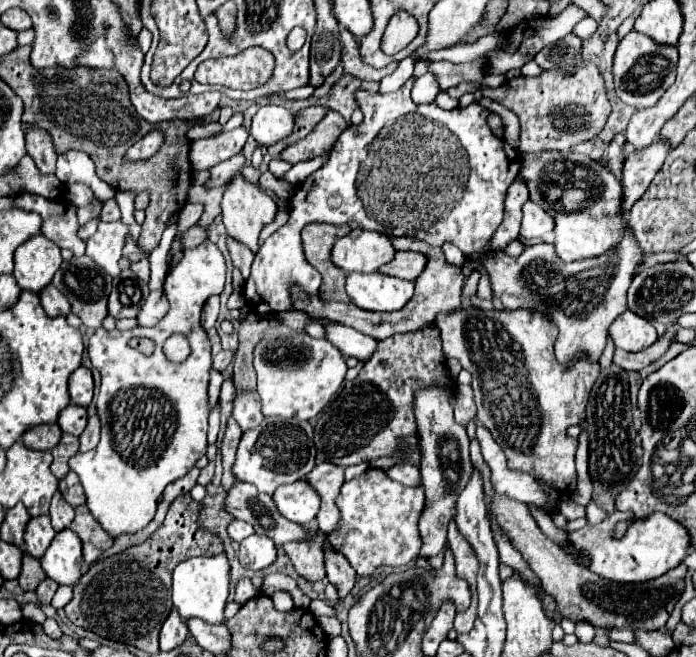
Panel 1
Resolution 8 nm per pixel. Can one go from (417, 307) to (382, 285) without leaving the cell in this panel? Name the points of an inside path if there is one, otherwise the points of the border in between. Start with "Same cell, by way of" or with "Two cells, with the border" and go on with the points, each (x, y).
Two cells, with the border (352, 303), (358, 306), (358, 308), (379, 313), (401, 310), (414, 295), (414, 281)

